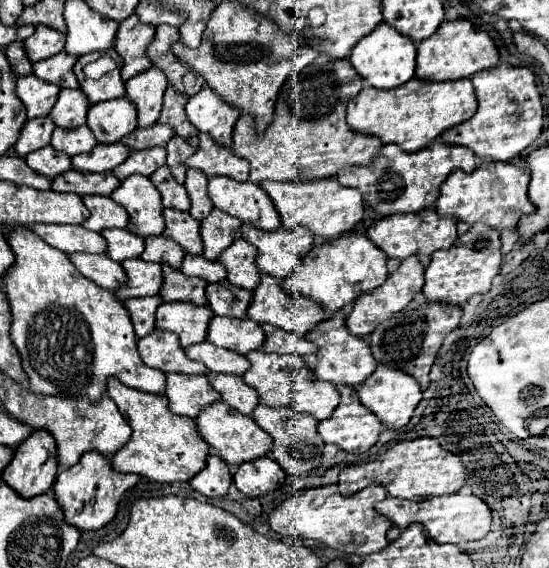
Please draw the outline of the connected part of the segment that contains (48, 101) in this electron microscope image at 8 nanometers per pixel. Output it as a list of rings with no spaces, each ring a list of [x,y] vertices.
[[[29,74],[29,76],[21,76],[17,78],[17,98],[25,104],[27,108],[27,118],[39,118],[39,116],[47,116],[57,100],[59,94],[59,86],[53,86],[49,82],[39,82],[37,76]]]

